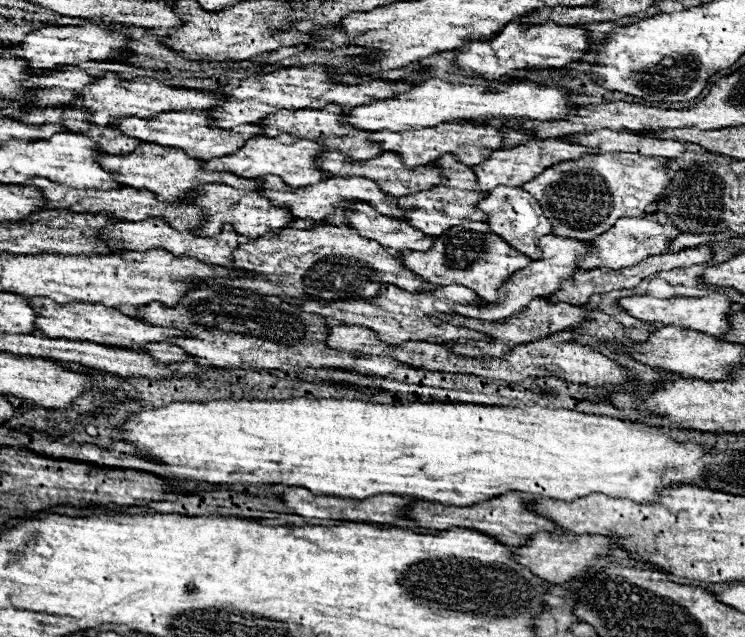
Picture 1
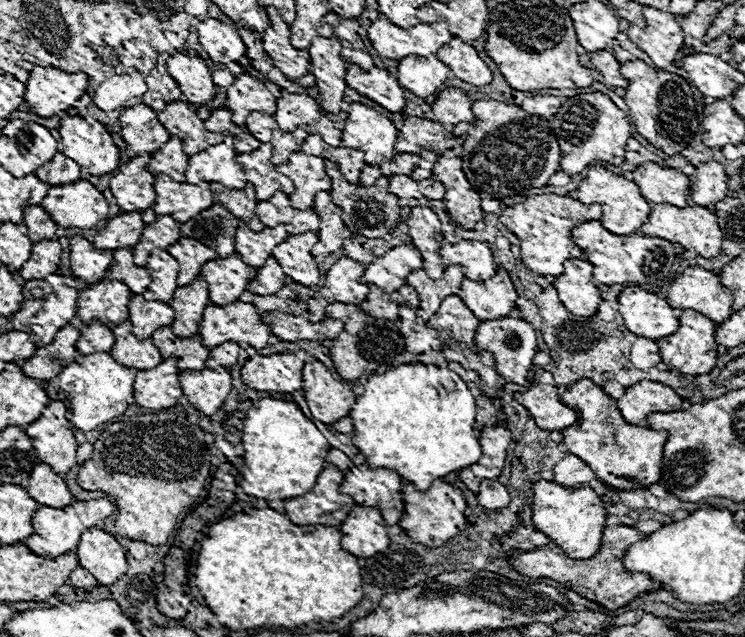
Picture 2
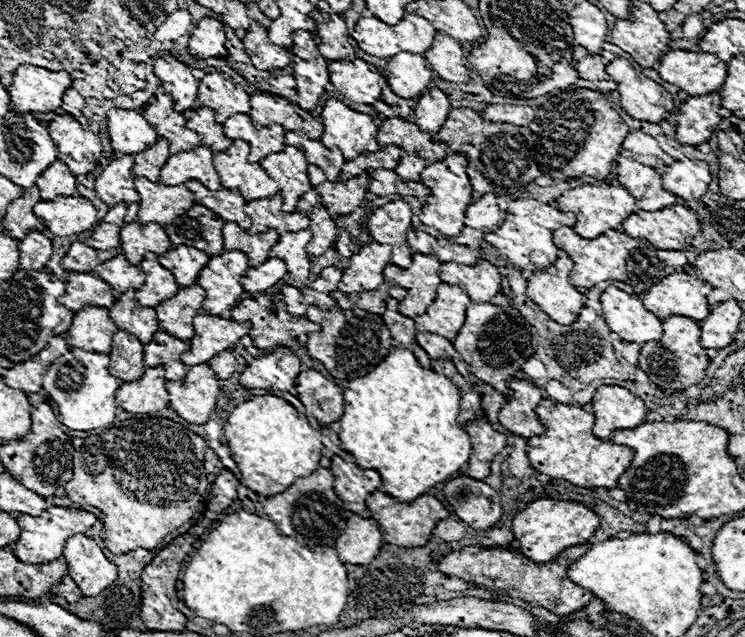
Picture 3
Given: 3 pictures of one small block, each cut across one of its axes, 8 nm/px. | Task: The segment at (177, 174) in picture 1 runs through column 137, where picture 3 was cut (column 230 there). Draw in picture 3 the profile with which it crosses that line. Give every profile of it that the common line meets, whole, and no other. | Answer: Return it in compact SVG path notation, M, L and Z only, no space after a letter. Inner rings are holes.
M236 140L228 152L214 154L214 166L226 188L236 188L244 200L270 198L280 192L278 184L262 170L260 164L248 162L250 148L244 140Z

